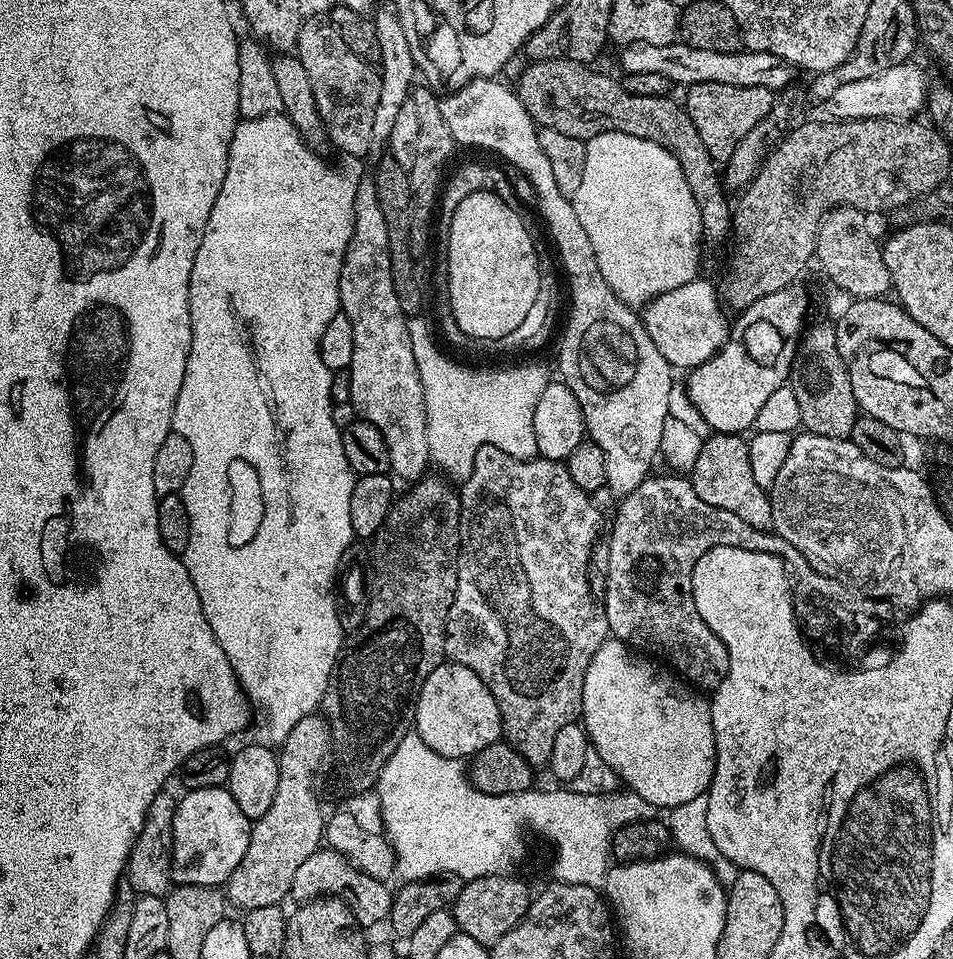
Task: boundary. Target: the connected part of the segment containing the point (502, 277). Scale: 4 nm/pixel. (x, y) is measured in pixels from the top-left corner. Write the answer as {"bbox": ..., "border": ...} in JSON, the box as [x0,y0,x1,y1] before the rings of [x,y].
{"bbox":[446,192,542,342],"border":[[[493,192],[466,194],[454,210],[449,222],[446,245],[448,250],[449,304],[460,327],[469,330],[471,341],[499,342],[510,335],[524,321],[534,298],[542,291],[540,260],[536,257],[536,244],[524,229],[524,220],[508,205],[509,201]]]}

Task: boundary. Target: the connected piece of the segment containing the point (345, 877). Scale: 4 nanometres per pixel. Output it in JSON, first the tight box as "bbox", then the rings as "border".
{"bbox":[290,847,393,926],"border":[[[321,847],[294,873],[294,882],[290,893],[291,899],[296,902],[307,902],[317,899],[321,894],[328,898],[344,901],[356,916],[361,926],[387,921],[391,910],[393,889],[388,889],[383,879],[368,876],[360,871],[352,861],[346,859],[340,852],[333,852],[331,848]]]}

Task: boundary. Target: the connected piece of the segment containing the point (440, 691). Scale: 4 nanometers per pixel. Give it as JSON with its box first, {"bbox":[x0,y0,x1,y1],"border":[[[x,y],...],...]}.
{"bbox":[414,662,503,761],"border":[[[445,662],[432,671],[430,678],[426,678],[420,697],[416,699],[414,732],[422,738],[422,742],[426,742],[426,746],[430,746],[430,750],[451,760],[463,761],[477,756],[486,750],[486,746],[497,743],[503,731],[498,702],[474,670]]]}

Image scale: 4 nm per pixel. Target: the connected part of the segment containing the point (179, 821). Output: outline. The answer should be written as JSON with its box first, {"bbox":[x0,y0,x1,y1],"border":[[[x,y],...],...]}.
{"bbox":[172,788,253,886],"border":[[[193,788],[176,801],[174,838],[172,839],[172,882],[202,886],[227,885],[234,866],[242,862],[246,846],[250,846],[253,821],[242,814],[238,802],[222,788]]]}

